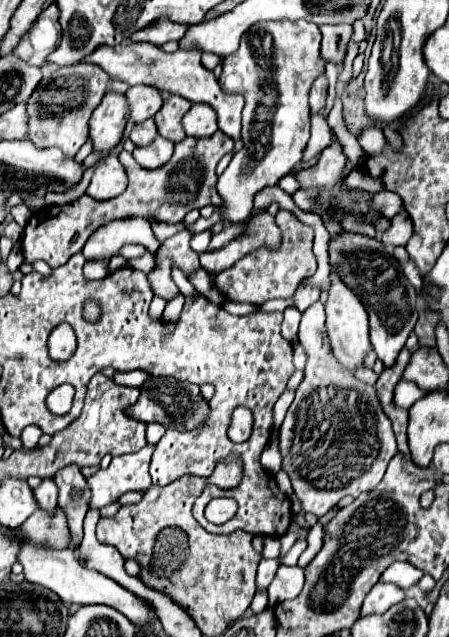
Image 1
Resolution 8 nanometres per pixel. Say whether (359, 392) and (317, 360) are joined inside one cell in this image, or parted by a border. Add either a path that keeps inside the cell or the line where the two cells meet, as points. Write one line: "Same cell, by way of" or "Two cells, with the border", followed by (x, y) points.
Same cell, by way of (338, 382)

